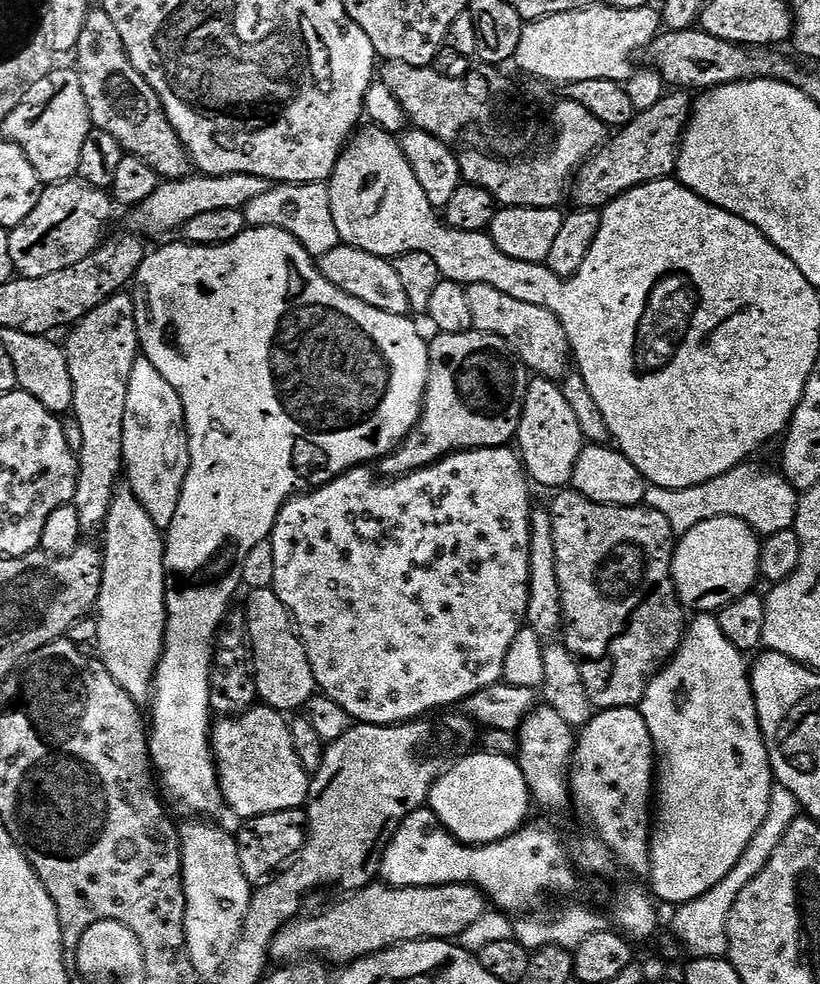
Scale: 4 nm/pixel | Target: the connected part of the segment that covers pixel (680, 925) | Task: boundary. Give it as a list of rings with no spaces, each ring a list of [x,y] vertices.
[[[779,786],[773,787],[766,822],[762,822],[758,834],[754,834],[754,838],[750,838],[750,846],[746,846],[746,850],[742,854],[742,858],[738,858],[734,870],[730,870],[730,874],[726,874],[726,878],[722,878],[722,882],[718,882],[718,886],[714,886],[706,894],[681,904],[675,909],[676,917],[672,920],[672,928],[676,931],[677,938],[692,951],[693,957],[727,957],[728,919],[730,910],[734,910],[734,902],[738,902],[738,894],[742,894],[742,890],[746,890],[746,886],[750,886],[750,882],[754,882],[754,878],[758,878],[758,874],[762,874],[762,870],[766,870],[766,862],[770,862],[774,850],[778,850],[778,842],[782,842],[782,838],[786,838],[786,830],[790,830],[790,826],[798,819],[801,812],[800,803],[792,797],[790,790]]]

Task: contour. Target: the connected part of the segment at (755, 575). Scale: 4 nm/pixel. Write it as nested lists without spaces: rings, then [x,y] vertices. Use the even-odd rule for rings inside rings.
[[[718,516],[700,522],[676,542],[672,577],[676,593],[685,609],[696,614],[716,614],[730,602],[742,598],[757,586],[760,575],[761,537],[746,521],[734,516]]]

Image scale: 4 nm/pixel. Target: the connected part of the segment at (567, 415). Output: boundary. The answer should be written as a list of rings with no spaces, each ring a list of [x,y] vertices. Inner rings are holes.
[[[547,378],[529,379],[522,422],[516,431],[515,443],[520,444],[518,455],[533,485],[541,484],[551,490],[564,490],[572,483],[578,454],[586,447],[577,415],[563,397],[561,385]]]

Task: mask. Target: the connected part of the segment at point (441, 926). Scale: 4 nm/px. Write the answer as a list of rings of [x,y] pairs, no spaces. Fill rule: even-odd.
[[[373,882],[361,892],[345,895],[341,904],[321,916],[297,918],[274,938],[270,956],[276,962],[323,958],[333,965],[348,966],[375,952],[384,952],[411,940],[451,941],[486,911],[486,897],[472,884],[444,884],[441,888],[391,888]]]

